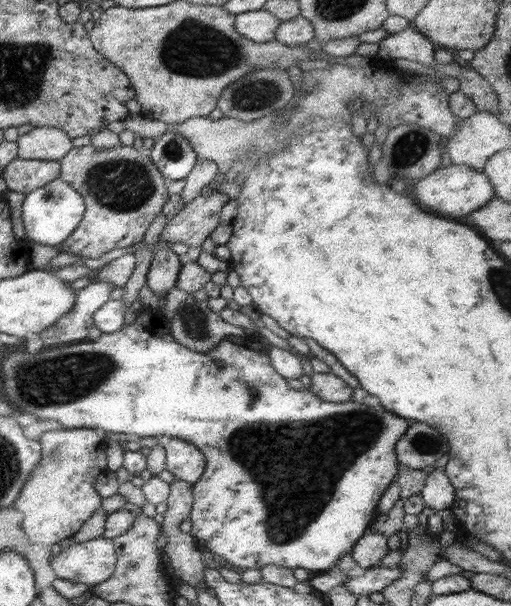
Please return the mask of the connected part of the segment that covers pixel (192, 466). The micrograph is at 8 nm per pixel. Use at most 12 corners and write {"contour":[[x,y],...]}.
{"contour":[[171,438],[164,445],[165,470],[195,483],[205,458],[193,444]]}

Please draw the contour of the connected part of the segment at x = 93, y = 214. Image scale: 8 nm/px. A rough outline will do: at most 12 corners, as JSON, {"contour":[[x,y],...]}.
{"contour":[[81,146],[57,179],[85,204],[62,252],[143,240],[168,199],[148,153]]}

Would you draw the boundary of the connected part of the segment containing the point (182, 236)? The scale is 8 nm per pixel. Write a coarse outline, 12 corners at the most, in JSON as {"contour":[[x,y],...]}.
{"contour":[[199,194],[155,234],[197,248],[219,226],[228,196]]}

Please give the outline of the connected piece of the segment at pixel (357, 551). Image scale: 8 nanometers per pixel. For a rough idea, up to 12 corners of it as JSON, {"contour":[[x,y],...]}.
{"contour":[[367,532],[350,554],[355,571],[379,565],[389,552],[385,536]]}

